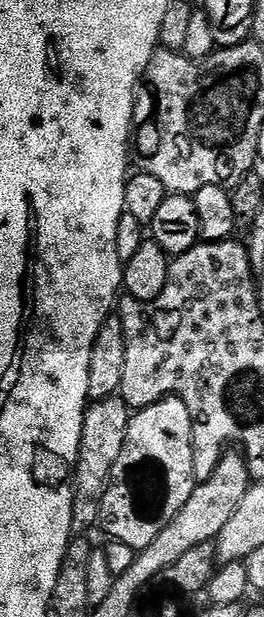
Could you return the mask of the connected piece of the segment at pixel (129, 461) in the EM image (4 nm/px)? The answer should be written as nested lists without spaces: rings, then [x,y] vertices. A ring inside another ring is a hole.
[[[168,396],[165,400],[154,402],[150,406],[139,409],[128,423],[126,442],[122,446],[122,454],[118,454],[118,462],[114,462],[112,477],[108,483],[106,494],[100,500],[100,522],[106,536],[118,542],[126,542],[126,546],[142,549],[150,546],[162,530],[186,506],[186,498],[195,490],[198,481],[194,474],[194,450],[192,449],[192,415],[186,410],[186,402],[176,396]]]

